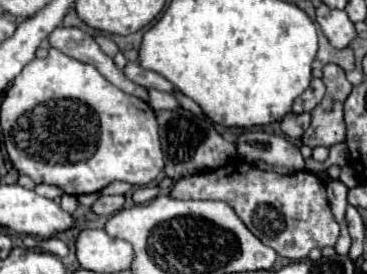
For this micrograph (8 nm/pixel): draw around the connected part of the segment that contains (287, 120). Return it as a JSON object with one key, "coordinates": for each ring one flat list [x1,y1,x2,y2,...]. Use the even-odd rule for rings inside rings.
{"coordinates":[[287,112,285,118,281,120,281,130,283,134,287,134,289,138,301,138,305,128,309,126,311,114,303,112,303,114,295,114,295,112]]}

